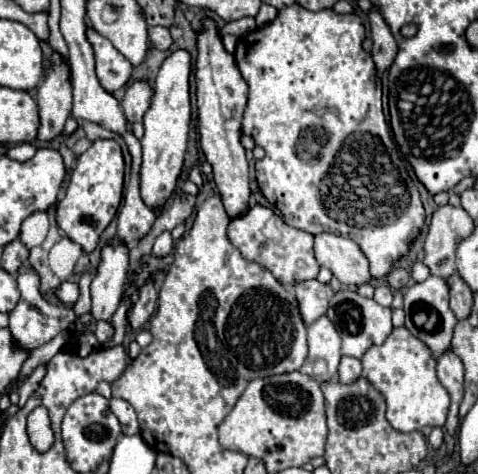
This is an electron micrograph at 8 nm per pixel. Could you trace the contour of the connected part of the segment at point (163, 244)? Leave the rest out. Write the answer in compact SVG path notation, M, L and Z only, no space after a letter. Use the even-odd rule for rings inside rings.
M165 231L159 235L152 247L152 256L160 258L169 254L173 249L173 238L171 232Z

